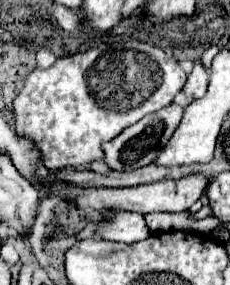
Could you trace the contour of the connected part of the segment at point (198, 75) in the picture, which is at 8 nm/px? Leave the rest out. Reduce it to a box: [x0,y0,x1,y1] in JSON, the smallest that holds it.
[183,62,207,100]

